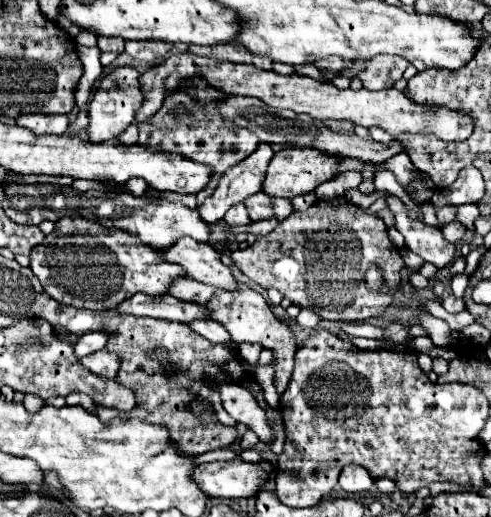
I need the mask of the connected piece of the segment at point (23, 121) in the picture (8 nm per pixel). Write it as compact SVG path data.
M19 115L17 125L37 135L63 135L67 133L67 115Z

